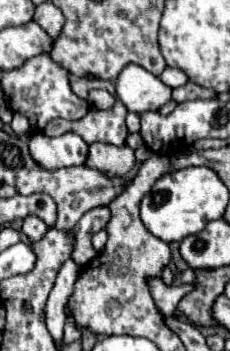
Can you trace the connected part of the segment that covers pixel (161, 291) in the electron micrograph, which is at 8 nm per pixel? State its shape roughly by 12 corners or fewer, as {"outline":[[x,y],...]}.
{"outline":[[151,279],[151,295],[159,311],[167,317],[175,315],[177,303],[193,283],[165,285]]}

